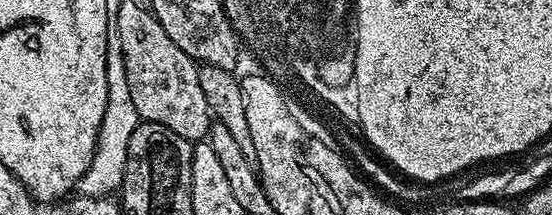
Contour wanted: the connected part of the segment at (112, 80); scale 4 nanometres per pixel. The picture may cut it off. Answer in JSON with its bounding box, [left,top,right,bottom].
[76,23,140,197]

